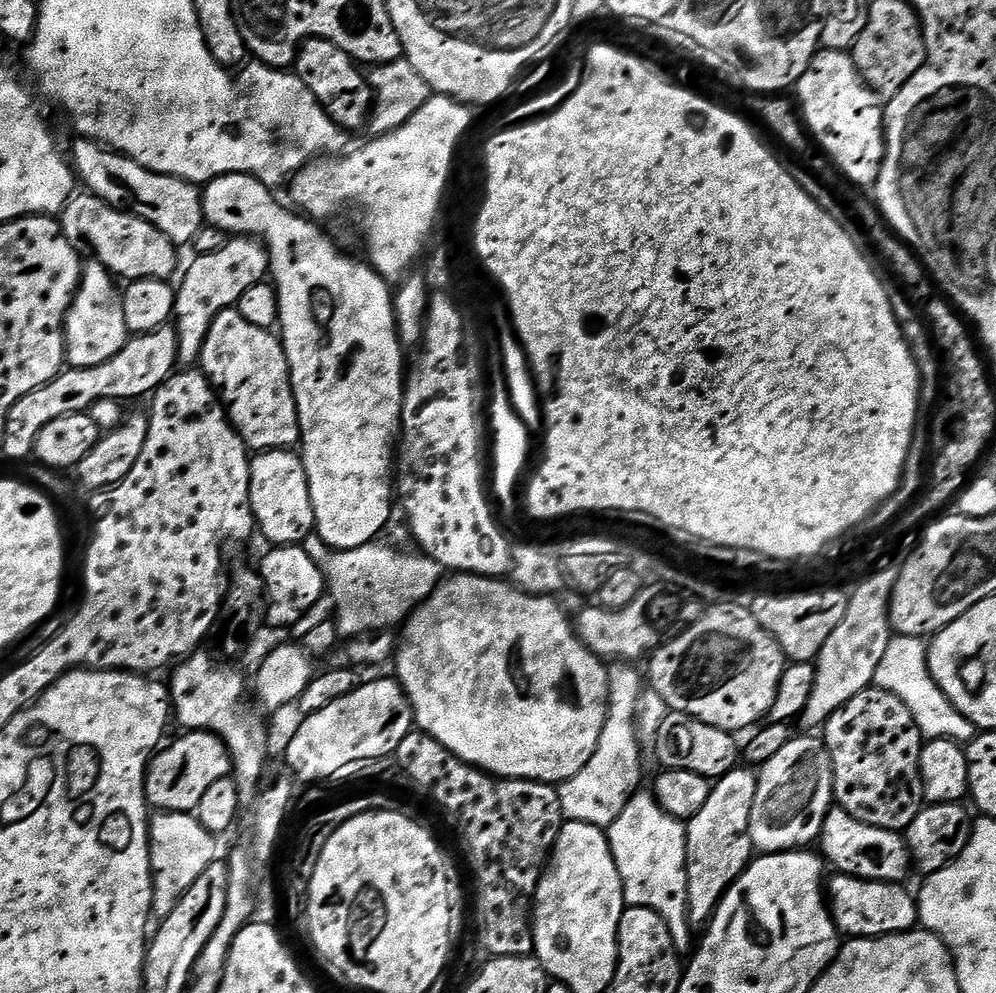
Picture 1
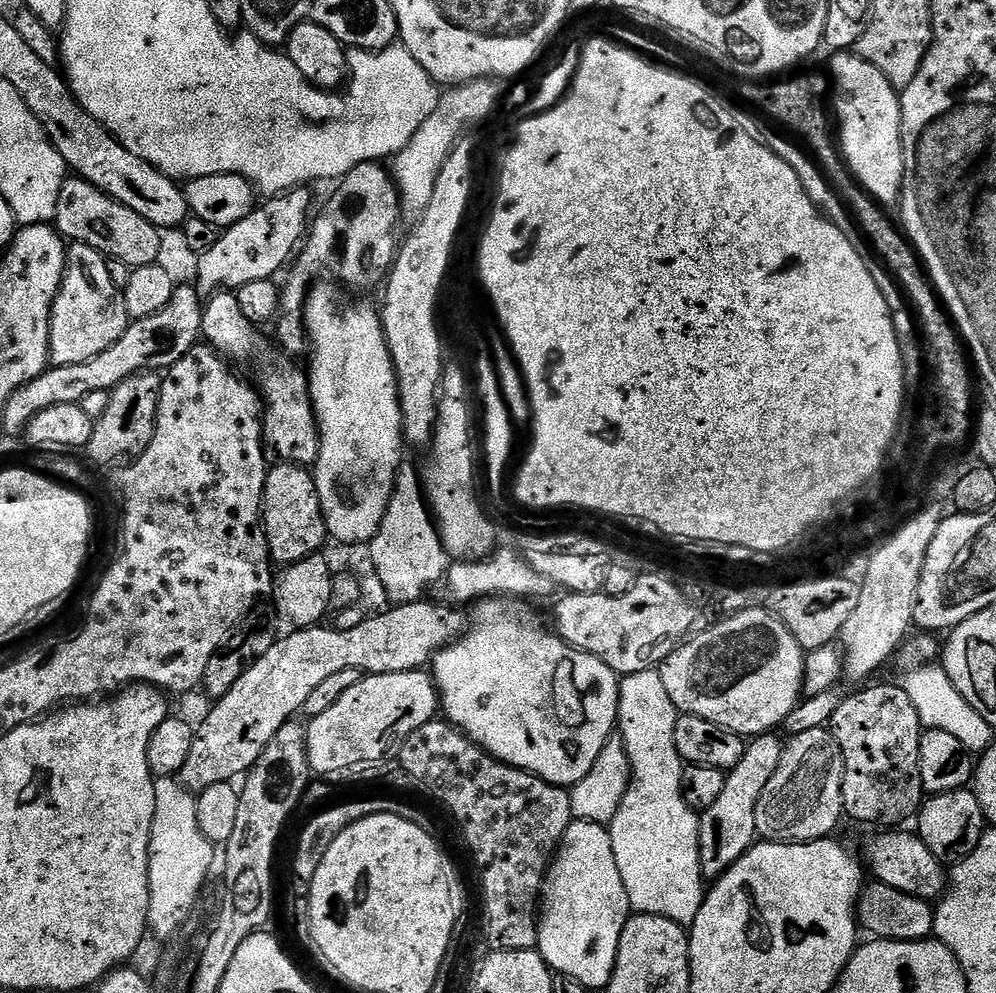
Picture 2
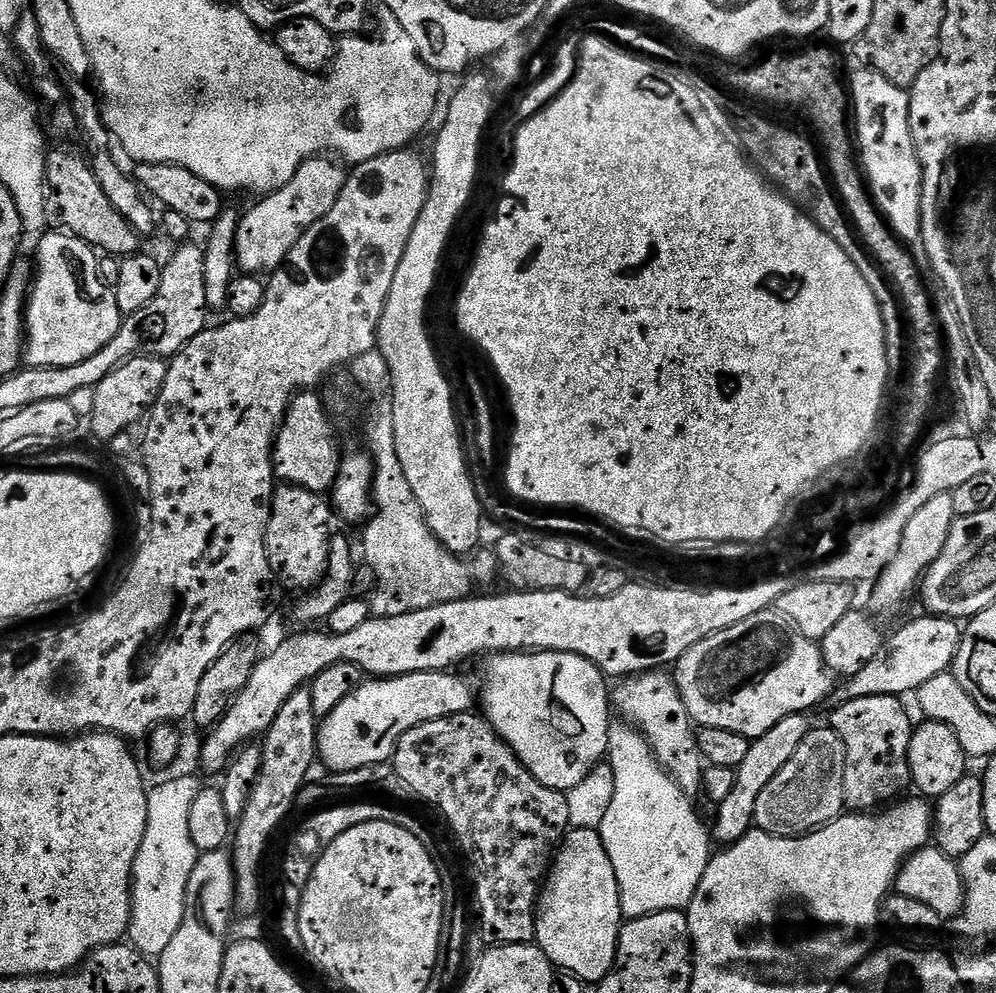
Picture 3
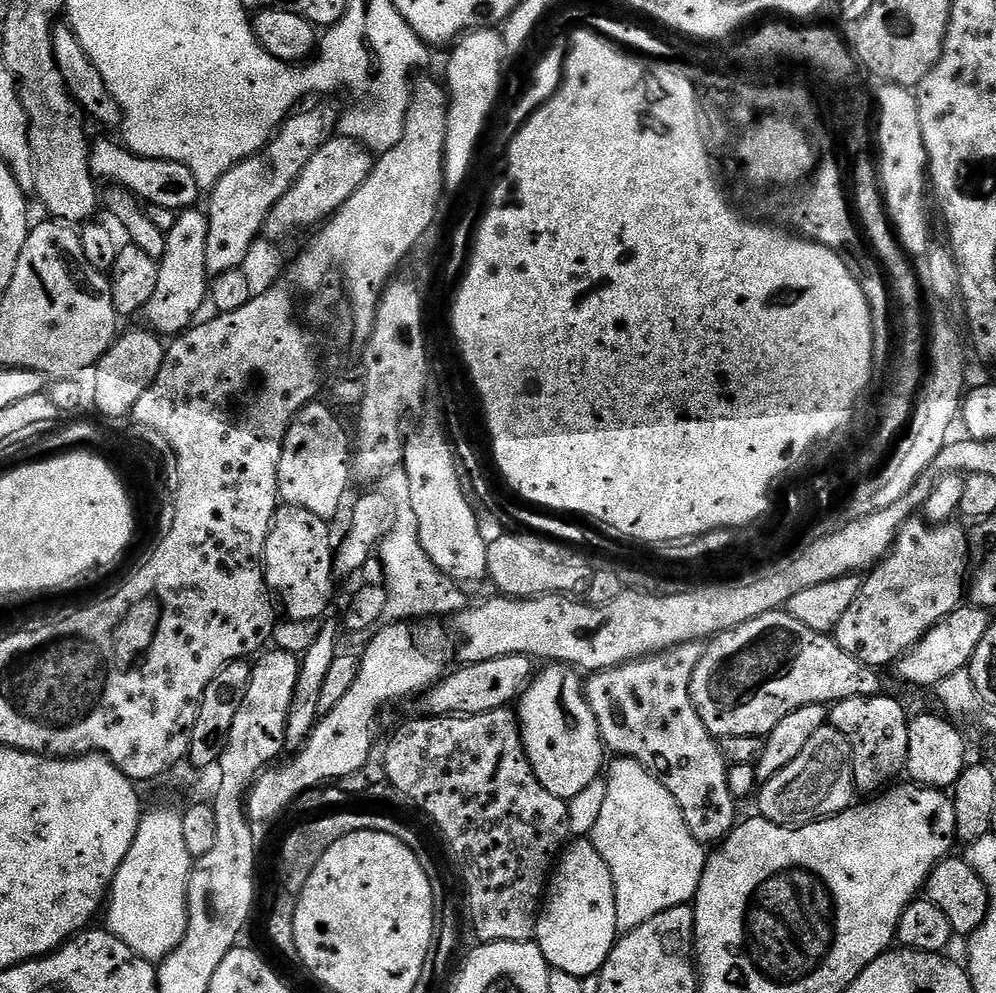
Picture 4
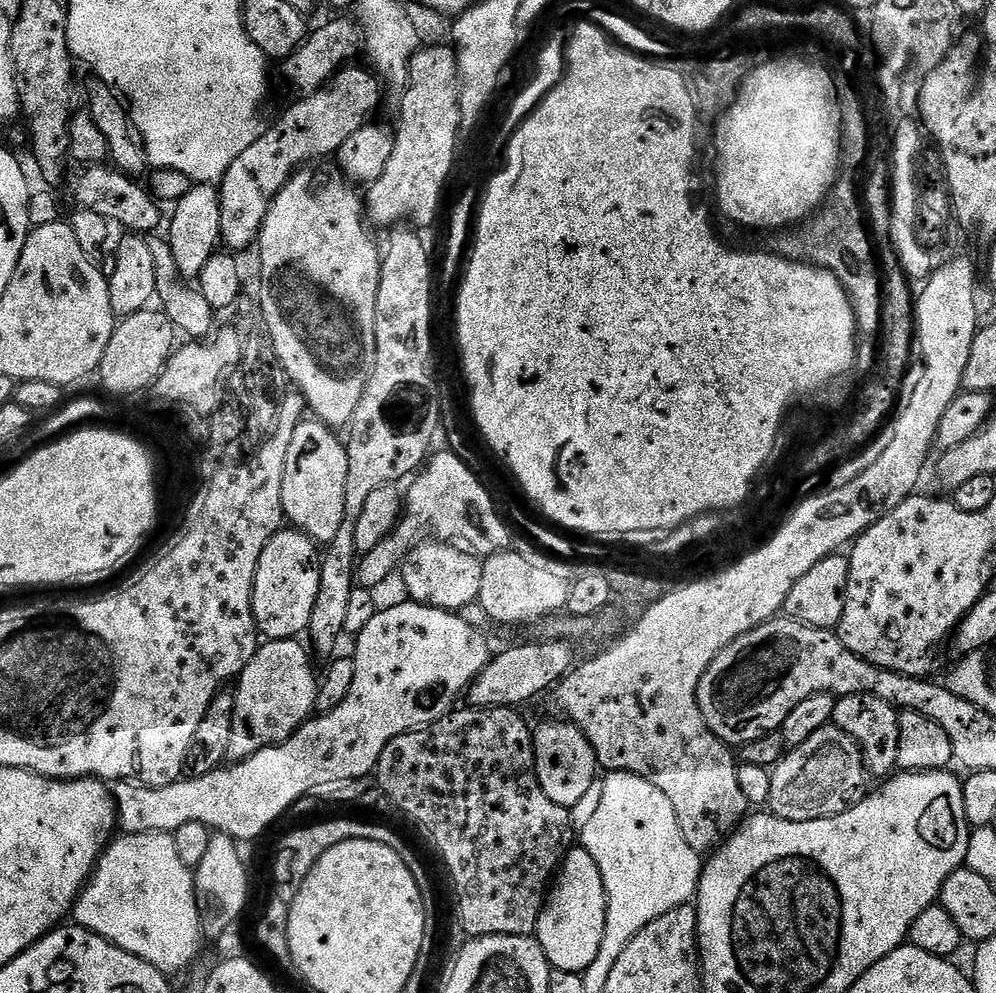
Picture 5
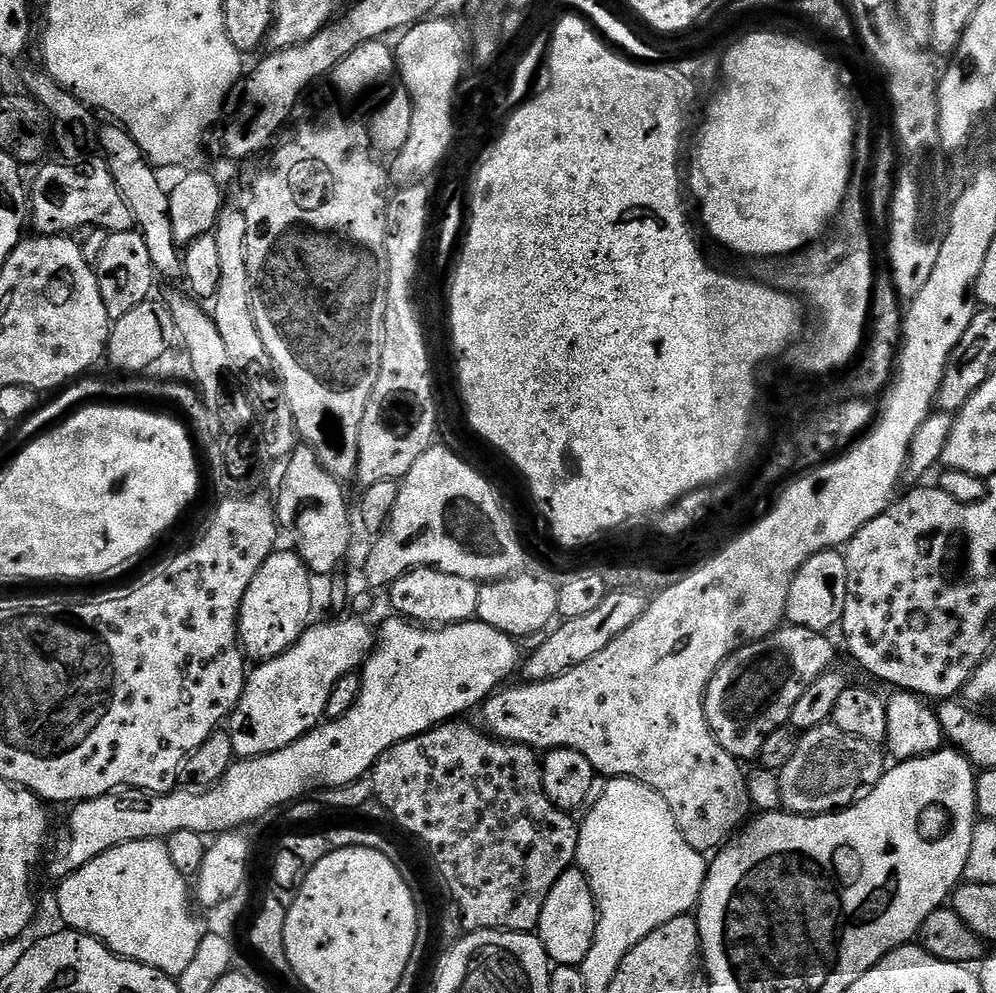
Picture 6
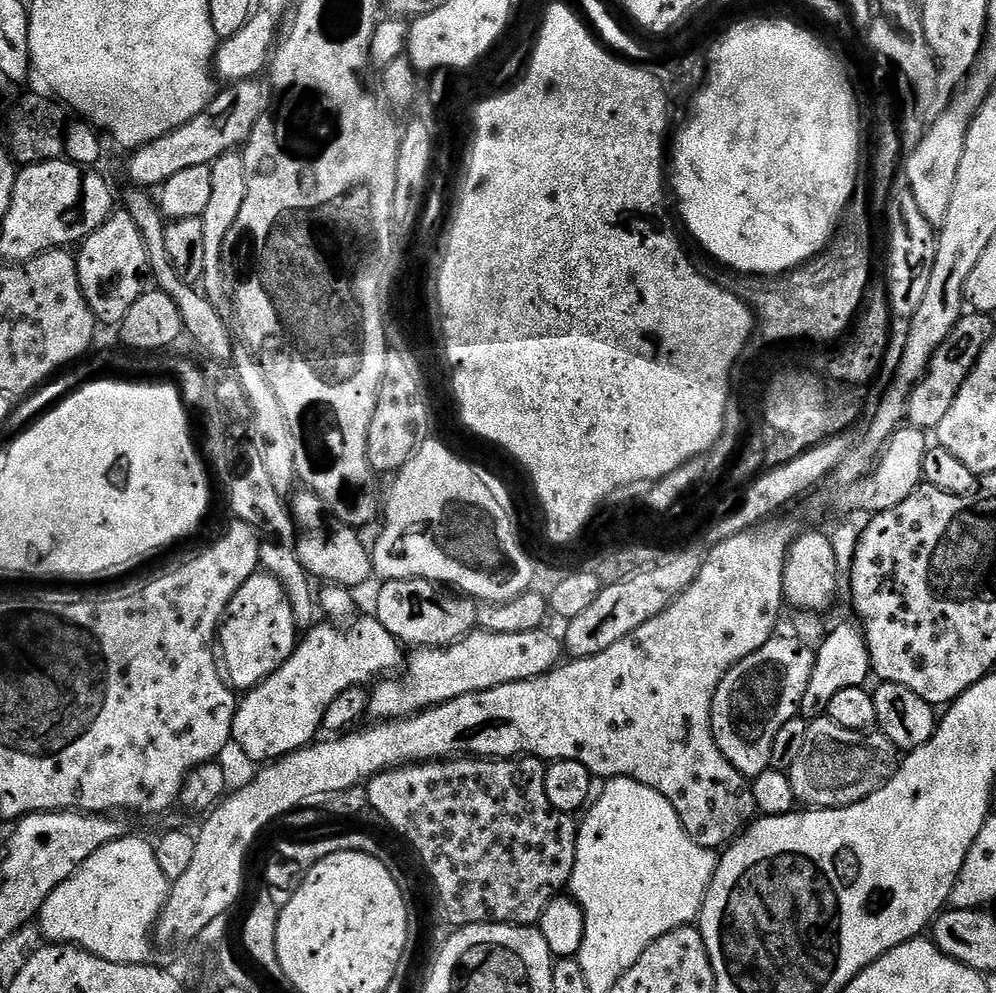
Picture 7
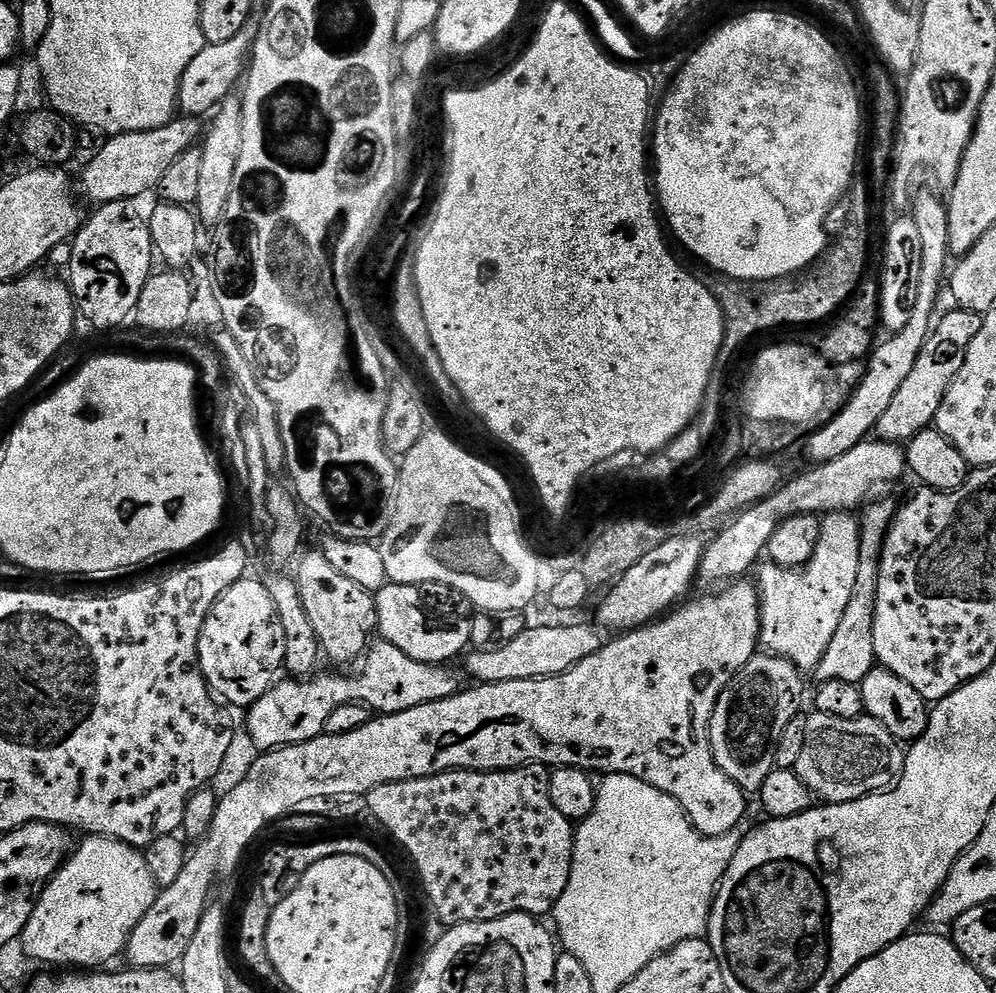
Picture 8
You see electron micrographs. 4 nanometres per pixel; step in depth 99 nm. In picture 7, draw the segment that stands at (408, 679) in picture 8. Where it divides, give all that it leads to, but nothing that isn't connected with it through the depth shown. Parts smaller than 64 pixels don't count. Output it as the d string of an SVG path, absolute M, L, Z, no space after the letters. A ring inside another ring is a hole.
M368 614L361 620L355 620L353 619L347 626L320 622L307 629L297 643L296 649L292 651L290 659L282 666L278 666L278 670L274 670L274 674L270 674L270 678L266 678L258 686L249 688L243 693L242 699L236 705L232 740L250 759L271 762L282 756L289 756L299 748L308 747L321 735L326 710L330 706L330 702L334 702L334 698L338 698L338 694L342 694L342 690L371 685L373 682L395 673L392 671L396 667L398 667L397 669L401 667L402 645L400 641L393 638L390 630L386 630L386 626L382 626L382 622L378 622L375 614Z

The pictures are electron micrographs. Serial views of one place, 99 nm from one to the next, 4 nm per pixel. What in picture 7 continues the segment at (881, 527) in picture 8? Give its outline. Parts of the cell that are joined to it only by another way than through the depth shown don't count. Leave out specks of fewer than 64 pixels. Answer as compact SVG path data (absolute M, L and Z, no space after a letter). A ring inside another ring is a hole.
M859 623L840 624L824 641L820 648L815 649L816 661L814 670L810 674L810 682L806 686L806 694L802 694L799 715L811 722L827 717L830 701L835 698L841 690L851 688L863 688L873 675L872 663L868 647L864 641L864 630Z

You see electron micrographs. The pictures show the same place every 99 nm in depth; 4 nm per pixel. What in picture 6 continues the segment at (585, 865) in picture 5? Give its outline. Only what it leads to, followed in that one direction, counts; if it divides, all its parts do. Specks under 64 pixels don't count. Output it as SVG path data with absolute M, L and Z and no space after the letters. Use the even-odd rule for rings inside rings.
M573 866L565 870L562 878L554 882L554 890L546 898L546 906L542 906L538 935L542 946L548 951L548 959L553 965L579 965L590 954L590 946L596 937L598 909L596 899L590 890L590 882L579 867Z

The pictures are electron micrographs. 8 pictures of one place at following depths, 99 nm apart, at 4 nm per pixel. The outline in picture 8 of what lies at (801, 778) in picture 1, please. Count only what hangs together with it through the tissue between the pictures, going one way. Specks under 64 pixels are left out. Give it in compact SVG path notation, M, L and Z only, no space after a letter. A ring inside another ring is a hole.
M813 711L806 722L806 746L802 746L802 754L798 754L794 771L812 791L813 797L820 799L821 796L821 801L829 804L845 804L870 796L873 792L891 789L904 770L905 755L901 741L894 739L890 730L883 728L873 716L865 714L858 718L830 718L830 714Z

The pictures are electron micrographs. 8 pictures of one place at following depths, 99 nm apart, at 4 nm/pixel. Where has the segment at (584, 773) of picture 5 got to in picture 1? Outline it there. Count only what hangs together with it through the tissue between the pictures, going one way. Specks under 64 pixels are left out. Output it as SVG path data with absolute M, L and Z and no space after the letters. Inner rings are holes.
M452 574L441 580L440 585L432 592L430 598L423 600L423 602L416 608L415 612L413 612L406 621L406 627L403 629L403 631L405 630L404 645L402 645L401 648L399 645L398 653L394 658L394 665L396 664L396 673L394 673L394 676L400 687L403 688L406 695L408 695L408 702L412 705L412 715L414 717L415 727L419 729L419 731L426 733L428 736L432 736L438 742L442 742L442 746L446 746L446 750L450 750L458 758L462 758L465 764L470 764L474 768L480 768L483 772L501 778L510 780L540 780L544 784L559 786L563 784L564 781L570 780L578 775L586 764L590 762L590 758L594 756L594 752L598 749L599 738L602 736L603 724L607 720L609 708L609 669L606 667L605 661L601 659L601 657L596 656L587 646L585 646L585 644L583 644L580 637L576 634L576 629L570 616L568 620L567 614L555 604L554 601L556 600L553 599L551 595L529 595L527 592L521 590L519 587L513 586L511 583L508 583L509 585L504 583L508 582L491 576L474 576L471 574Z

